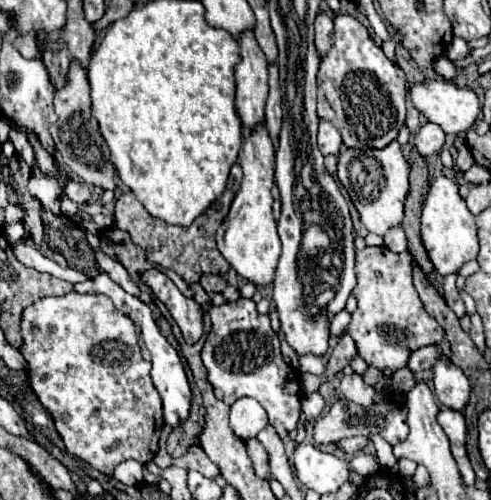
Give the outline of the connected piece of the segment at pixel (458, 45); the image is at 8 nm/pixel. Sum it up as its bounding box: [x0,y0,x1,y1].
[447,37,468,61]

